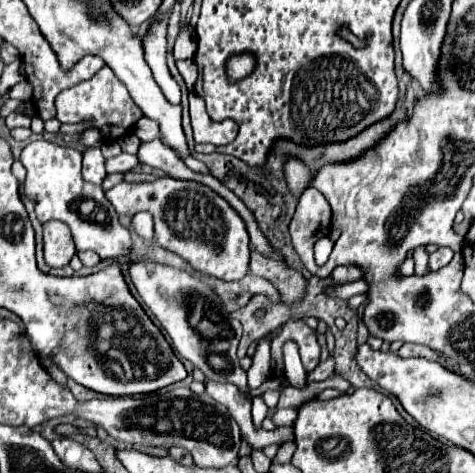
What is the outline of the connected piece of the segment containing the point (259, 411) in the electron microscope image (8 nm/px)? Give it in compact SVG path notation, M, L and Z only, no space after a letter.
M258 396L252 400L252 422L256 428L262 428L262 420L268 414L268 407Z

